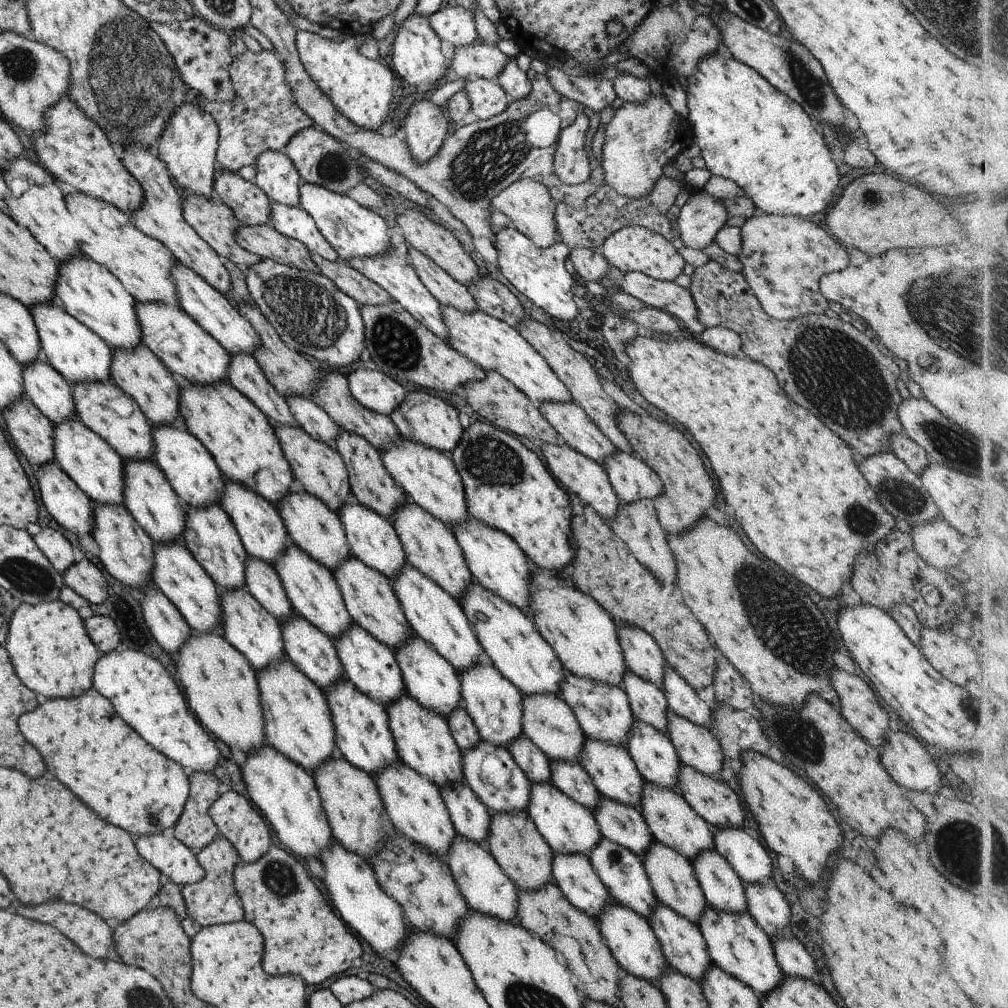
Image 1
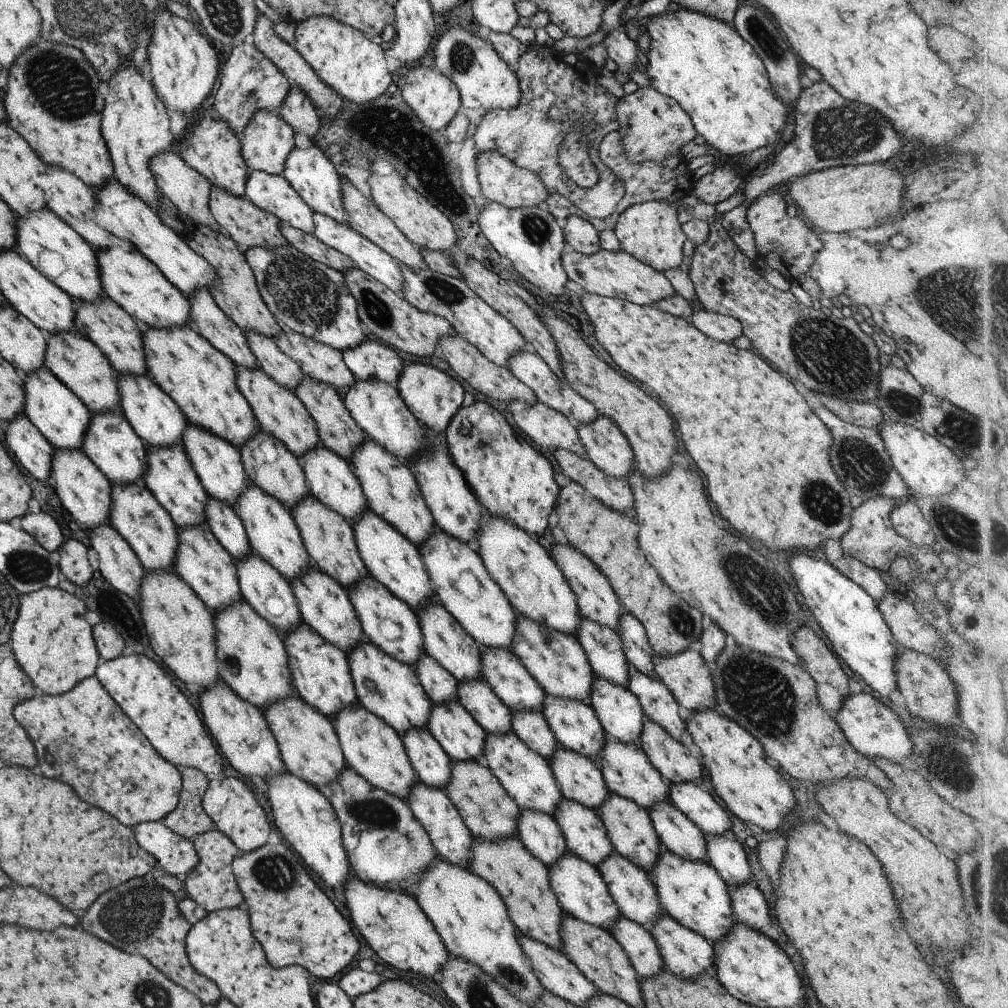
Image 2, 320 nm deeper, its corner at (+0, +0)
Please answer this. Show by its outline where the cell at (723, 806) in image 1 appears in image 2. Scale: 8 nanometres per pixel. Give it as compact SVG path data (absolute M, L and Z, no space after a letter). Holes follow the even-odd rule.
M645 717L638 744L666 783L695 782L701 774L701 764L689 755L687 747L651 719Z

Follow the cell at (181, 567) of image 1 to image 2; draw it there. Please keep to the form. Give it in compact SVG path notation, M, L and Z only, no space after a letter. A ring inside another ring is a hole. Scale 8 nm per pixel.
M141 479L121 486L110 484L108 524L130 546L143 568L152 571L173 570L172 562L176 552L176 526Z

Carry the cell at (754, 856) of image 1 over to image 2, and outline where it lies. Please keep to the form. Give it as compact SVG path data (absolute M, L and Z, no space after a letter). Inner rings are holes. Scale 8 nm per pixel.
M694 782L667 783L668 798L703 835L730 832L729 816L713 798Z

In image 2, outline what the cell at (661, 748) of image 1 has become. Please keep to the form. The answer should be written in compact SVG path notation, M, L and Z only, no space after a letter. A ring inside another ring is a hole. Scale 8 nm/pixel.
M593 675L587 703L594 710L595 716L606 736L622 743L638 744L638 736L640 735L645 716L637 698L629 692L629 689L617 683L612 683L603 677Z

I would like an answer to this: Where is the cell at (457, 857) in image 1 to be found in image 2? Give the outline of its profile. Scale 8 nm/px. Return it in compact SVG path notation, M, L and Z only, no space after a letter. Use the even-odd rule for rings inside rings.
M416 779L409 787L405 801L413 816L421 823L421 826L428 834L429 840L439 858L467 869L470 858L470 842L473 839L472 834L463 824L457 809L447 798L445 792L439 787L427 786L424 782Z

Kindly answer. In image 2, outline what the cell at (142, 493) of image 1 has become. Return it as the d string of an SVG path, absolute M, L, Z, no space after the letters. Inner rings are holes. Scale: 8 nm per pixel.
M119 410L90 413L81 450L111 485L126 485L142 478L147 469L146 444L135 434Z

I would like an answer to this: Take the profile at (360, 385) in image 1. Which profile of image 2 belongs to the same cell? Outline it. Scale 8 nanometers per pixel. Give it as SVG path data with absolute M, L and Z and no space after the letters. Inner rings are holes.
M364 339L357 346L345 349L342 359L354 378L361 381L377 379L395 385L402 369L397 353L373 339Z

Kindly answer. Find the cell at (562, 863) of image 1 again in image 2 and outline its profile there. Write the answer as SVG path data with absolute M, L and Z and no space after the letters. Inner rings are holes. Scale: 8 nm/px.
M519 809L518 816L515 835L547 868L567 852L563 835L551 815L531 809Z

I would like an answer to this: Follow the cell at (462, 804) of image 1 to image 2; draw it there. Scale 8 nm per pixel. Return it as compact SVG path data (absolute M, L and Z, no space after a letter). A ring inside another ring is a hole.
M407 729L401 739L416 778L444 792L450 777L451 759L431 733L427 729Z

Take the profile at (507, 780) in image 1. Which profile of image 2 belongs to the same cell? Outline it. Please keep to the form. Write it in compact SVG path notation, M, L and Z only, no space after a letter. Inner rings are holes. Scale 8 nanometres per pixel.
M459 701L431 703L426 728L453 761L482 761L484 730Z

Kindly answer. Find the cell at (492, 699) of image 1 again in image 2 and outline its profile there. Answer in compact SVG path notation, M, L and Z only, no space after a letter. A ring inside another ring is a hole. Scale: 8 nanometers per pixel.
M432 599L424 607L417 609L416 619L423 639L422 650L438 662L457 682L480 678L480 646L461 625L447 612L443 605Z

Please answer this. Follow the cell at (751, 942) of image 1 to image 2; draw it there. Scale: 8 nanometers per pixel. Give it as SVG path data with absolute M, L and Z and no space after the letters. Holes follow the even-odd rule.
M665 848L661 852L648 873L661 910L711 944L726 937L735 918L732 916L727 885L720 874L706 861L690 861Z

